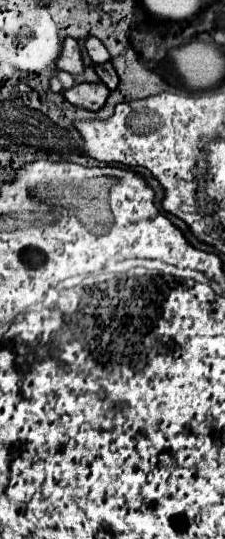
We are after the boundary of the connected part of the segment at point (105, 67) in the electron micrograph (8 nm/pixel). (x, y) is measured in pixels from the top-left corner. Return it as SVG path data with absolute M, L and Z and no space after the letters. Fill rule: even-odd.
M108 61L108 63L100 63L100 65L94 65L94 71L98 73L98 77L102 79L102 83L104 83L110 91L118 85L118 75L116 75L116 71L114 71L114 67L112 67L110 61Z

